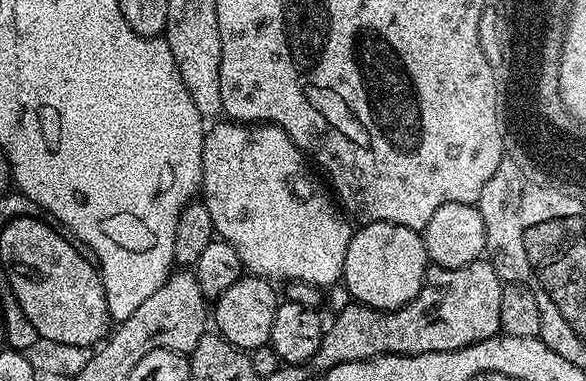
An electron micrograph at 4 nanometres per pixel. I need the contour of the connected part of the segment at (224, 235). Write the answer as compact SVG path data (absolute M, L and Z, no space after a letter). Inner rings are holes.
M220 120L216 124L204 135L200 177L202 201L210 212L210 220L214 220L216 234L238 252L245 271L261 278L284 278L288 282L305 282L321 288L329 288L335 282L337 285L344 276L346 248L350 248L354 226L342 213L325 183L312 175L313 167L306 161L304 151L299 150L288 133L277 126L231 120Z

